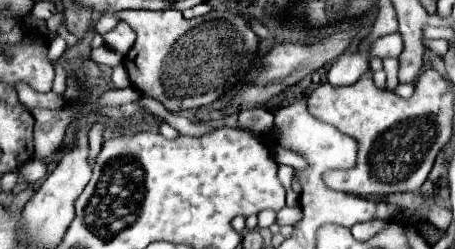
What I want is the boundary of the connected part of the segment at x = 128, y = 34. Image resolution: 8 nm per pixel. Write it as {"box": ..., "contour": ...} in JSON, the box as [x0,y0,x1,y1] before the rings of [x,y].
{"box":[104,22,136,54],"contour":[[[118,22],[118,26],[114,30],[104,34],[106,46],[110,46],[112,50],[118,50],[120,54],[126,54],[132,48],[134,40],[136,40],[134,30],[128,24],[124,24],[124,22]]]}

